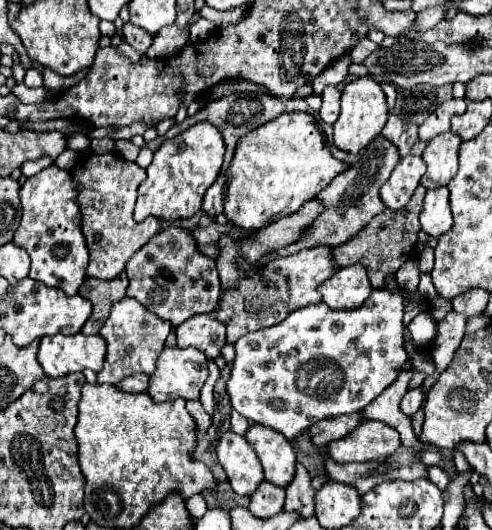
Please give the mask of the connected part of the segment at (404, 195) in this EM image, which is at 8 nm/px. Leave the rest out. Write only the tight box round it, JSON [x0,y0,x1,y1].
[380,156,426,210]

